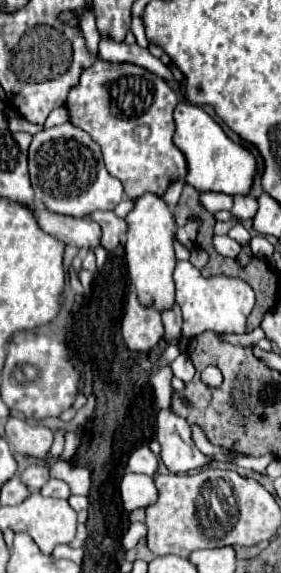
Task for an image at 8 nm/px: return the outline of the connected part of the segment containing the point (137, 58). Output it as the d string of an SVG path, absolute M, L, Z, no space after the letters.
M101 35L99 55L101 55L101 59L105 59L109 63L133 63L133 65L139 65L139 67L149 69L151 73L155 73L155 75L159 75L159 77L163 77L167 81L173 79L169 67L165 67L157 57L153 57L149 53L149 49L143 49L137 43L135 45L117 43L111 37Z

